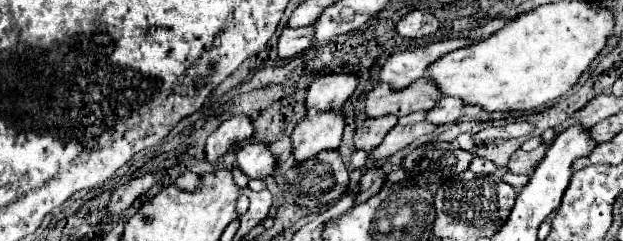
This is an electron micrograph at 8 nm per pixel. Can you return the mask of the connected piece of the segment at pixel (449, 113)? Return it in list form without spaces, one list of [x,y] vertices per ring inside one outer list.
[[[444,97],[440,105],[436,105],[430,113],[426,113],[426,119],[438,125],[446,125],[446,123],[454,123],[456,119],[462,117],[462,109],[466,107],[466,103],[460,97]]]

